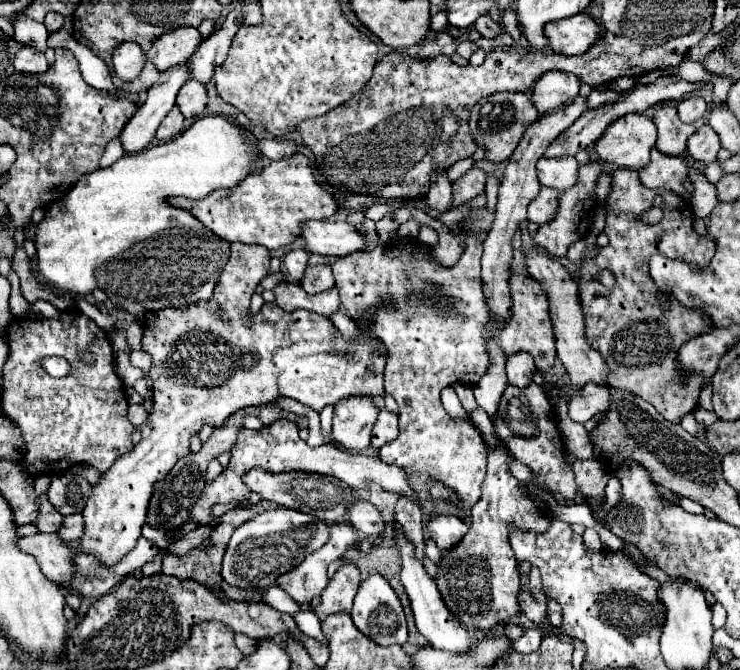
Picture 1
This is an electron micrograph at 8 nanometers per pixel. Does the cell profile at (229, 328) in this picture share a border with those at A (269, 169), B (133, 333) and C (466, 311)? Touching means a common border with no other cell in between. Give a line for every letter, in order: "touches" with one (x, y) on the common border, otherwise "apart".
A: touches (253, 244)
B: touches (142, 334)
C: touches (373, 320)

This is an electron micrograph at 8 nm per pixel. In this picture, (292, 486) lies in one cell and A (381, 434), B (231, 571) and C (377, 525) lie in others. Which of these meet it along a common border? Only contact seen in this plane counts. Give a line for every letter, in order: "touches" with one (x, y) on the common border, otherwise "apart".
A: apart
B: touches (304, 513)
C: touches (351, 505)

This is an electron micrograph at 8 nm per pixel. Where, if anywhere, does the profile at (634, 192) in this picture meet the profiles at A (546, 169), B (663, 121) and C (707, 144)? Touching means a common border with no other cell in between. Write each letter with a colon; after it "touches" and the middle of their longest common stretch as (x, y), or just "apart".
A: apart
B: apart
C: apart

